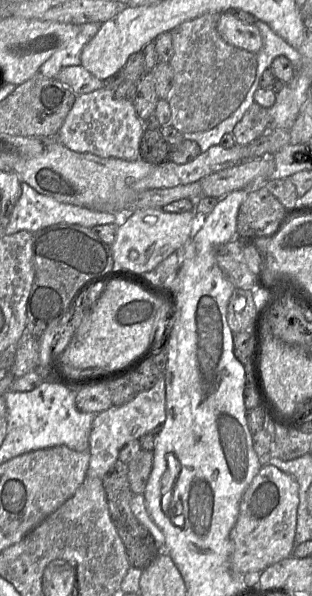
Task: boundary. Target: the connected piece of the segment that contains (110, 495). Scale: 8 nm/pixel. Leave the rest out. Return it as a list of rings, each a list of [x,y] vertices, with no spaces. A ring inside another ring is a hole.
[[[118,460],[114,467],[101,480],[106,492],[110,516],[124,543],[130,564],[131,566],[144,570],[162,553],[166,553],[165,544],[163,547],[160,547],[150,531],[136,519],[131,511],[130,503],[134,493],[128,481],[127,466]]]

